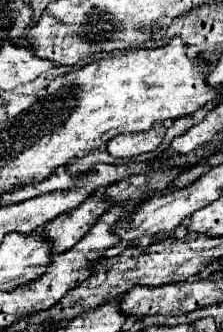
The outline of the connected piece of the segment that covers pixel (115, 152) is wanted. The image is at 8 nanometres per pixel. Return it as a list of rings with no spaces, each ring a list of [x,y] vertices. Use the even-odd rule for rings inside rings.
[[[155,123],[155,127],[151,127],[151,131],[147,131],[147,133],[117,135],[115,139],[111,139],[107,143],[107,151],[113,157],[131,159],[131,157],[137,157],[137,155],[157,149],[157,145],[163,141],[163,137],[165,137],[165,125]]]

